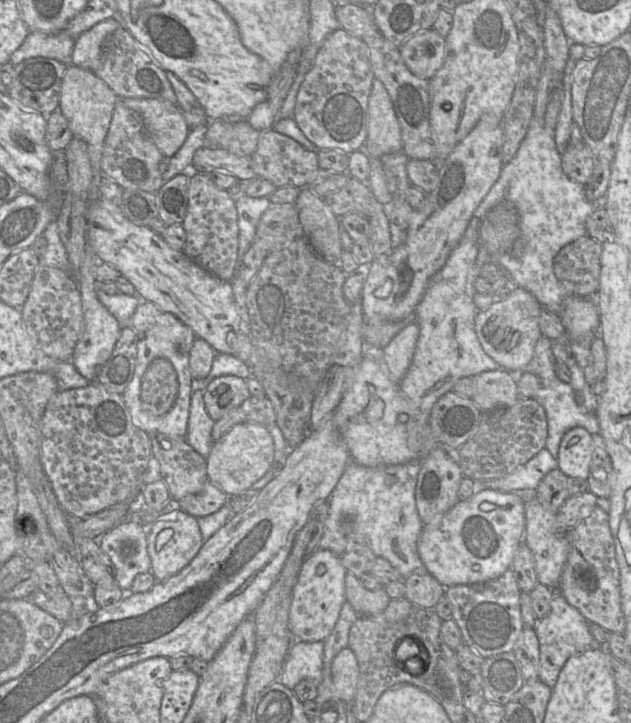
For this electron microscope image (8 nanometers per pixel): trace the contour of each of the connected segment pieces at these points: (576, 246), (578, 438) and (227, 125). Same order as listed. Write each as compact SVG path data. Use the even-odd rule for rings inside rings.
M585 235L565 245L554 257L553 270L570 296L595 297L599 290L603 247Z
M582 427L570 429L560 442L557 469L569 478L587 479L592 451L592 435Z
M211 120L203 147L250 156L256 149L260 133L246 120Z

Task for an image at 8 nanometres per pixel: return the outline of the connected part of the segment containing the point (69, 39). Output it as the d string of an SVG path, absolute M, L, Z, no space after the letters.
M30 32L22 45L11 55L9 63L14 66L26 59L44 57L56 59L70 66L75 41L76 38L65 32Z

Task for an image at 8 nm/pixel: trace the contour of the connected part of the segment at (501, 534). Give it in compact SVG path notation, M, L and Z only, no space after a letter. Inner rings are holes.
M486 489L424 525L418 540L418 554L428 574L443 587L478 584L510 569L522 536L524 543L524 529L525 509L520 495Z

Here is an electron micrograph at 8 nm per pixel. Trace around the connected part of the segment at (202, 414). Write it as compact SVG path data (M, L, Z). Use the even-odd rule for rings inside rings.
M195 389L191 396L185 441L206 459L214 443L211 432L215 421L206 412L203 391Z

